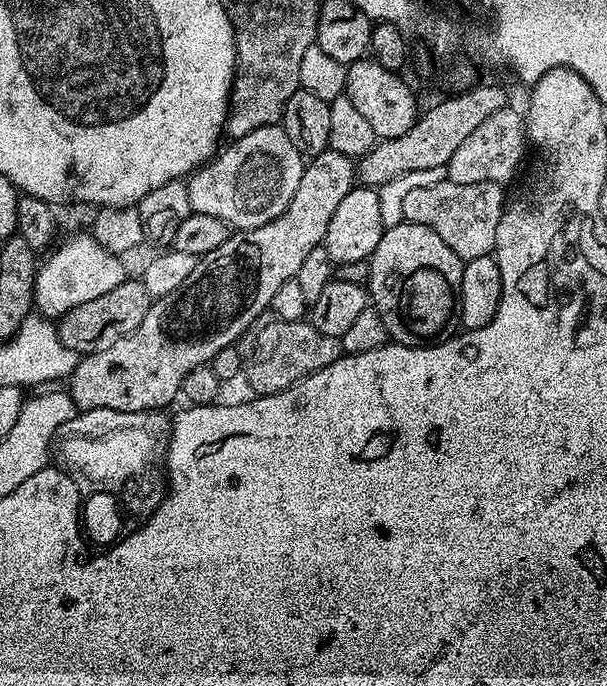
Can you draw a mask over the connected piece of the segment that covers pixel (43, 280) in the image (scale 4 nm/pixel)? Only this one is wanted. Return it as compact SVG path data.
M87 231L62 240L47 253L49 256L45 260L43 257L42 263L36 269L34 308L39 315L49 318L65 316L84 302L94 302L94 298L102 298L102 294L114 290L126 279L124 264L120 261L123 259L117 253L98 246L96 239Z

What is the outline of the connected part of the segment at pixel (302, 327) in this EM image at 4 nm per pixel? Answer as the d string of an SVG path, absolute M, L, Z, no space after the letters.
M268 318L255 329L255 332L252 349L243 353L242 376L243 379L248 379L253 393L262 396L269 396L299 384L310 374L329 368L342 354L339 339L330 334L322 334L322 330L318 330L307 319Z

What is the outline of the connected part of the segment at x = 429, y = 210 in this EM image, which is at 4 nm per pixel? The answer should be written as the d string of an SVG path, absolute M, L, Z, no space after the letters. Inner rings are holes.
M442 179L430 186L418 186L402 198L402 214L409 224L426 226L458 254L465 262L474 258L493 255L498 234L498 222L504 213L505 189L494 182L474 182L459 184L450 179Z

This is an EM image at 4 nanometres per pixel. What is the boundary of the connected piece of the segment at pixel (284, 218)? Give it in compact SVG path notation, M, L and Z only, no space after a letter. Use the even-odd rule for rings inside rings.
M329 148L322 154L311 157L304 165L302 182L290 198L290 206L278 214L266 226L237 231L210 254L199 257L186 282L170 294L153 299L142 326L126 338L114 342L114 346L101 352L89 352L77 359L76 369L66 381L66 391L80 410L122 410L123 412L154 412L167 409L175 396L181 395L180 387L190 370L211 365L220 350L235 345L240 335L251 329L271 309L274 294L278 294L282 282L295 280L298 269L310 254L321 247L326 238L326 226L334 218L334 210L357 183L357 161L346 154L338 154Z

